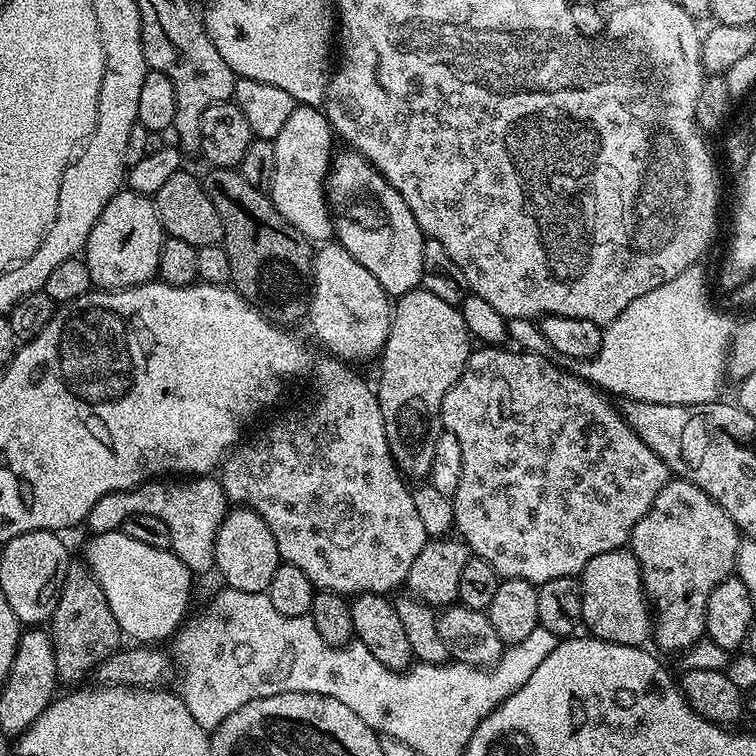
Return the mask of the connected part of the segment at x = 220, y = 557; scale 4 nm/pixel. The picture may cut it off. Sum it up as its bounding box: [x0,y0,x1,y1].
[216,506,281,592]

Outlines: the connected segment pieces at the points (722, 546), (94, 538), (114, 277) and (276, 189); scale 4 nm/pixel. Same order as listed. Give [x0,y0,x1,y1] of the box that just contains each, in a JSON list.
[[630,478,742,654],[83,530,194,642],[82,190,166,290],[270,103,334,242]]

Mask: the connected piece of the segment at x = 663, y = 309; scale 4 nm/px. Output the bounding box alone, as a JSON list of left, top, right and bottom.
[579,263,734,404]

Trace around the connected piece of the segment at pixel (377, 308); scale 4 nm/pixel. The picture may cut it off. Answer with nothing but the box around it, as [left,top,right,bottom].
[307,242,394,361]

